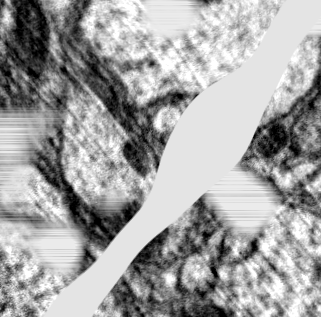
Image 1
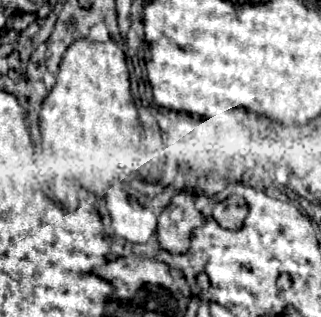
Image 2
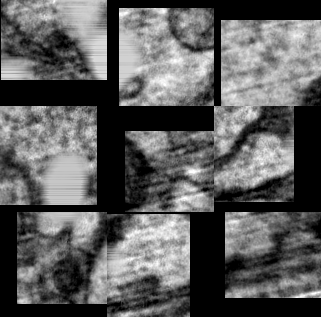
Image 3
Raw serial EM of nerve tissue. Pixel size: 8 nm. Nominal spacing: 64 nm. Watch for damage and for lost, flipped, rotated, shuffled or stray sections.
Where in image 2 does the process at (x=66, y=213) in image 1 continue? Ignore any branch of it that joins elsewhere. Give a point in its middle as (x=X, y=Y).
(x=0, y=124)

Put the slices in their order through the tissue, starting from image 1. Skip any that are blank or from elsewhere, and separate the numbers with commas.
1, 3, 2

